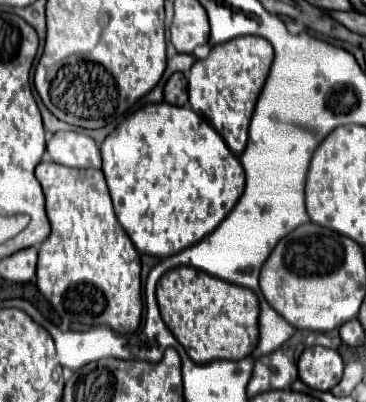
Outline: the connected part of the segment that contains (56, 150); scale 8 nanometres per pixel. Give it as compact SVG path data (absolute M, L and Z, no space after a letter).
M58 131L46 143L46 151L52 161L66 167L94 167L100 169L100 149L96 141L82 133Z

